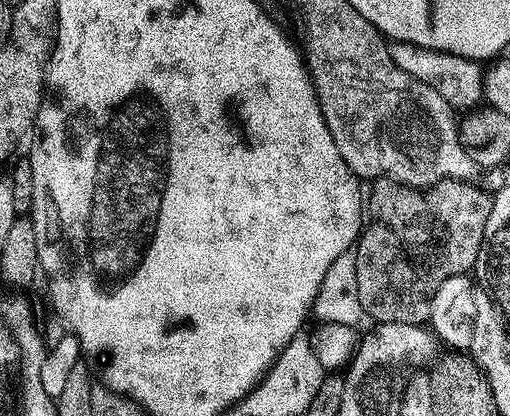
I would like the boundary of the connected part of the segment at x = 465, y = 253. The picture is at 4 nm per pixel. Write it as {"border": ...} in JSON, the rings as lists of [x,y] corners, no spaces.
{"border":[[[393,180],[372,181],[370,188],[373,189],[367,192],[367,220],[369,216],[370,224],[368,220],[355,245],[359,302],[362,313],[368,319],[370,316],[370,321],[424,325],[431,314],[435,290],[439,290],[447,278],[474,271],[483,242],[483,230],[487,226],[487,214],[491,214],[493,196],[473,186],[460,180],[445,180],[428,190],[418,190],[404,188]]]}

